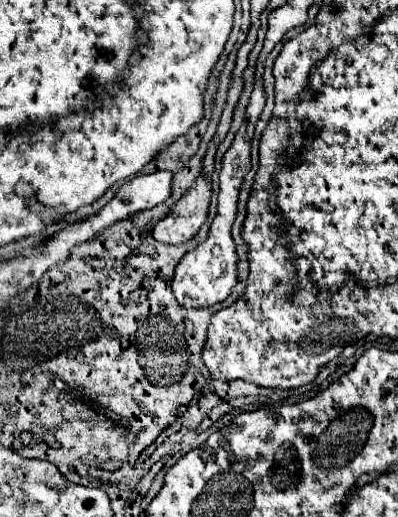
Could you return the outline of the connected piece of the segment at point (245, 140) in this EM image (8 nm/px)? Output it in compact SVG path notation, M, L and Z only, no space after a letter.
M247 121L247 127L237 131L229 151L223 157L223 169L221 169L221 189L219 189L219 205L217 205L217 215L211 223L209 235L203 243L187 251L187 255L179 261L175 267L175 275L171 281L173 293L177 301L183 307L211 307L215 303L221 303L237 283L237 255L235 255L235 245L231 239L231 225L237 213L237 197L239 197L239 187L245 177L245 173L251 169L251 139L253 139L253 125L255 121Z

